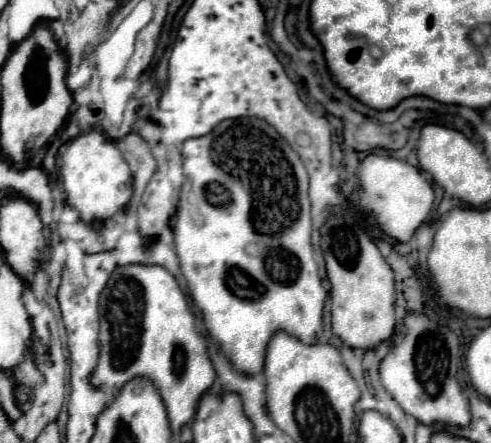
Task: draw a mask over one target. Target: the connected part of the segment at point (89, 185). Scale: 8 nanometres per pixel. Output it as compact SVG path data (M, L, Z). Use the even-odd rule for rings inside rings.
M101 131L81 133L67 143L61 155L61 181L67 195L67 203L79 211L79 217L87 223L105 221L123 211L131 199L131 171L125 163L115 141Z

